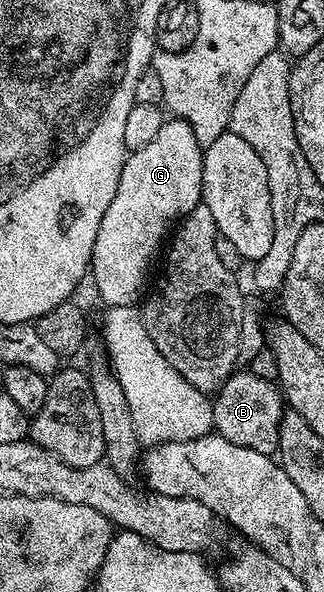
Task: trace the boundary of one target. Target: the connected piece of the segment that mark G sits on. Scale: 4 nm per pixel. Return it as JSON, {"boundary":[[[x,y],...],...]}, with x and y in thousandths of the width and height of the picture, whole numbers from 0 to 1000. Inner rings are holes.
{"boundary":[[[528,198],[457,243],[410,255],[377,279],[358,331],[346,331],[346,345],[333,345],[321,372],[309,372],[309,392],[296,392],[275,454],[330,519],[410,517],[429,508],[454,481],[451,461],[475,434],[485,429],[491,434],[494,417],[515,407],[531,383],[623,341],[627,252],[605,243],[580,208],[565,199]]]}

